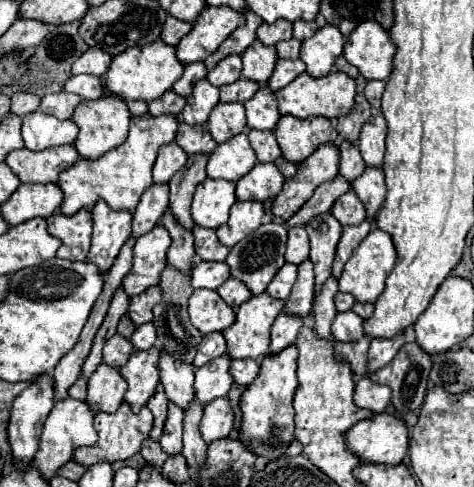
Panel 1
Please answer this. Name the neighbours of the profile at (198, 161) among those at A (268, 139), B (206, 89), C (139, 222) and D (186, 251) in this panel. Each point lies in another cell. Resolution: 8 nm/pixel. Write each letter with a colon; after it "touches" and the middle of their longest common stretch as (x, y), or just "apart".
A: apart
B: apart
C: touches (169, 194)
D: touches (178, 220)

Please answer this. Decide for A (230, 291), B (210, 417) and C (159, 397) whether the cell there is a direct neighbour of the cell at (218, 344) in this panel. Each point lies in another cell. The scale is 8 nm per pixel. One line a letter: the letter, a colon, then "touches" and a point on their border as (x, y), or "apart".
A: apart
B: apart
C: apart

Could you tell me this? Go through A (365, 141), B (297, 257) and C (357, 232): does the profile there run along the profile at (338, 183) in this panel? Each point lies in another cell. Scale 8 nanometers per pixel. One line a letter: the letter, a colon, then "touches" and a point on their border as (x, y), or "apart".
A: apart
B: touches (295, 225)
C: apart

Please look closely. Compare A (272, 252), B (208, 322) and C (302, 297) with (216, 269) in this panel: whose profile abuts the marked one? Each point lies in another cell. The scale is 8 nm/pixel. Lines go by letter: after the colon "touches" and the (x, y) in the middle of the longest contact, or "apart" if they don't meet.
A: touches (228, 267)
B: touches (206, 288)
C: apart

